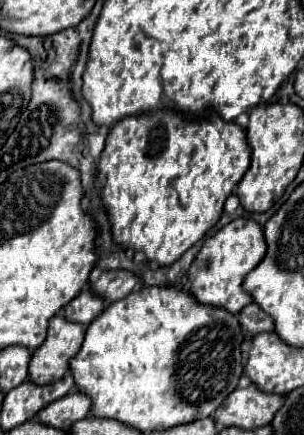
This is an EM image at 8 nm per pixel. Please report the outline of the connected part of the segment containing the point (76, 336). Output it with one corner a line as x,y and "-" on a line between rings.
55,315
49,323
45,343
33,351
29,365
29,381
45,385
61,379
69,371
69,361
83,345
85,325
71,323
61,315

